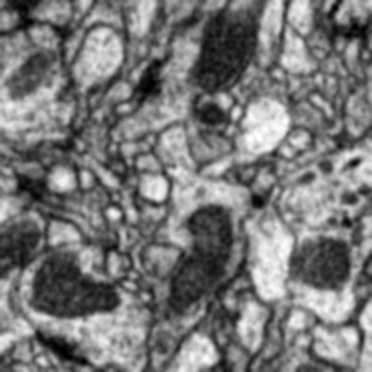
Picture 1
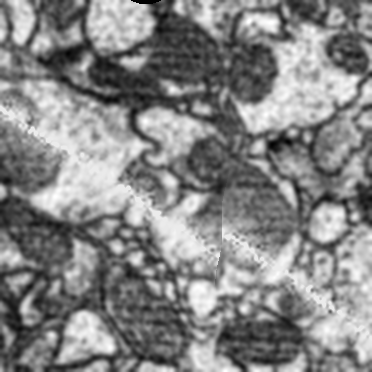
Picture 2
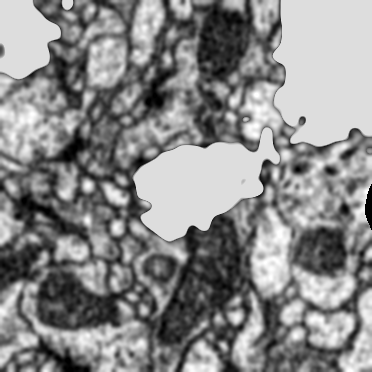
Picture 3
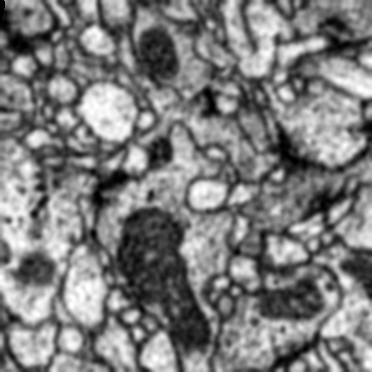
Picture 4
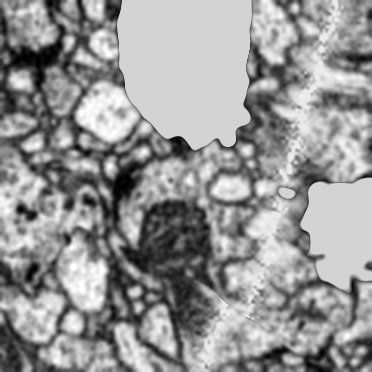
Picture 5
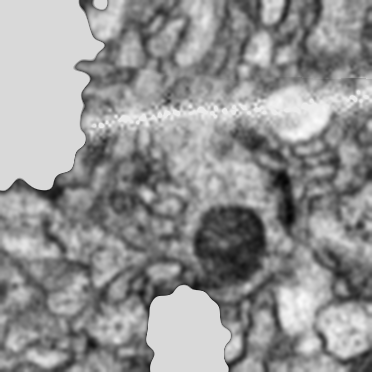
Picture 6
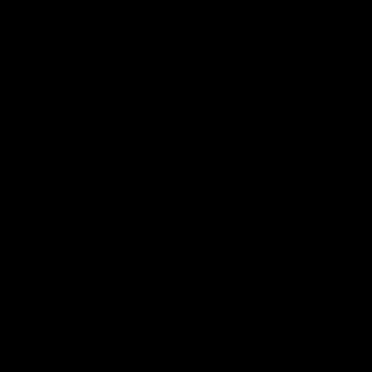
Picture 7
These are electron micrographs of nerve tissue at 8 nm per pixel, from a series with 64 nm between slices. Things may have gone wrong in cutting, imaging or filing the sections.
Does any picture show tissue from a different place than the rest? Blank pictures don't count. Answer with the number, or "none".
2

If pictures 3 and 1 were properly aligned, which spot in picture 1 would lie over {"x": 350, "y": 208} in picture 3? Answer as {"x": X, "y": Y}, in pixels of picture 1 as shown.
{"x": 353, "y": 220}

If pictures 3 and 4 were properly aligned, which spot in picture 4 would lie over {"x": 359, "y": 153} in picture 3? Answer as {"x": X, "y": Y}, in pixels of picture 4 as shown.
{"x": 19, "y": 158}

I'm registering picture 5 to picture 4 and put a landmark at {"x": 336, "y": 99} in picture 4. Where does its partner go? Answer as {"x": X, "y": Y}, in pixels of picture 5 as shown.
{"x": 354, "y": 108}

